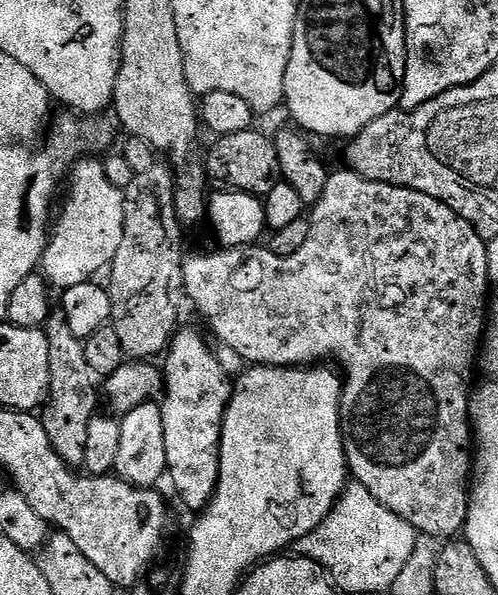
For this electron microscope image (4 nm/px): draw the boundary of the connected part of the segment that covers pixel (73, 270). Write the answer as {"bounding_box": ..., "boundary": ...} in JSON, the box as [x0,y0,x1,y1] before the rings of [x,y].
{"bounding_box":[41,156,124,290],"boundary":[[[85,156],[78,160],[69,172],[71,188],[69,196],[63,206],[63,210],[56,217],[50,236],[43,253],[41,270],[48,283],[59,290],[68,290],[92,281],[102,269],[110,265],[110,262],[117,254],[118,245],[124,236],[124,196],[123,191],[116,188],[108,178],[106,165],[96,157]]]}

